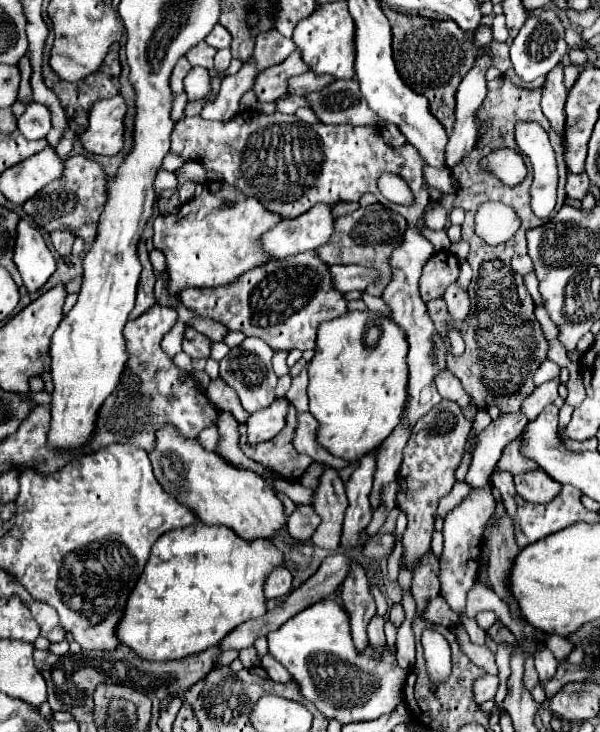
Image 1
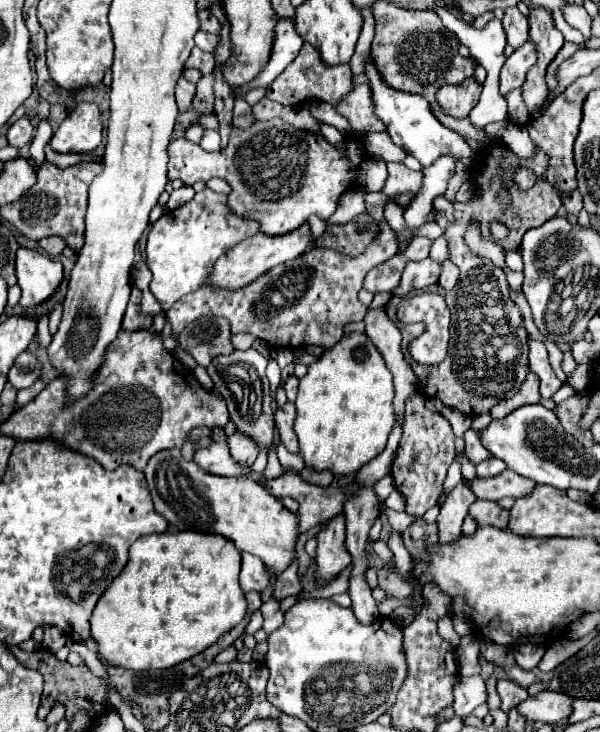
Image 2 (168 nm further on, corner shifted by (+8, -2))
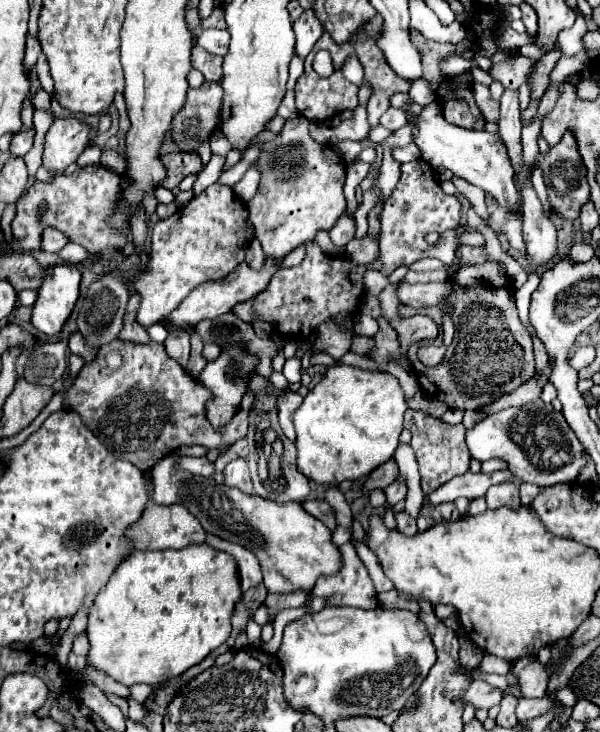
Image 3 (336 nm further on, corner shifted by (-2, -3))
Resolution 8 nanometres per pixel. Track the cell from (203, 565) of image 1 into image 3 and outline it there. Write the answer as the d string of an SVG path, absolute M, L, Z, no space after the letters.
M198 544L198 546L186 546L180 550L154 550L154 552L134 552L130 558L126 558L120 568L116 568L116 572L112 574L112 578L108 580L108 584L96 594L94 604L90 608L88 614L88 642L90 642L90 652L88 652L88 664L94 666L96 670L102 670L104 674L108 674L110 678L114 678L116 682L124 684L124 686L132 686L132 684L160 684L166 682L170 678L180 676L182 672L186 672L188 668L192 668L194 664L202 662L214 648L218 648L220 644L226 642L226 638L230 636L230 614L234 604L240 600L240 580L238 580L238 572L236 572L236 562L232 560L232 556L226 556L226 552L214 550L208 544Z

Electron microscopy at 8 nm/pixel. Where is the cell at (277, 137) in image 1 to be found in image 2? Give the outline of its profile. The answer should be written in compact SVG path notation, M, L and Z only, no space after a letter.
M282 119L272 121L256 121L246 129L232 127L230 141L222 151L204 151L198 143L190 143L184 137L172 139L168 147L168 179L182 179L184 185L194 185L196 181L208 181L212 177L226 179L232 187L228 195L228 207L238 217L254 217L260 223L260 231L268 235L284 235L296 227L300 227L310 215L318 215L328 219L338 205L340 195L356 183L360 177L360 163L364 161L364 147L360 145L358 137L346 135L340 143L328 143L320 133L300 131L292 125L284 123Z

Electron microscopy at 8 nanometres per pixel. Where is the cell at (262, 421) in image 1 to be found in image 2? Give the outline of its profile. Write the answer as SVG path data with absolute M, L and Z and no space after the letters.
M236 431L234 435L230 435L228 445L230 445L232 457L238 463L252 465L256 461L256 457L258 457L258 445L248 435L242 435L242 431Z

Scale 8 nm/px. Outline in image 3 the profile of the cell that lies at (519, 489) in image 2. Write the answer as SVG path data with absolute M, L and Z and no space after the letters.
M508 470L506 472L492 472L492 474L466 472L462 476L456 476L452 480L448 480L448 484L442 484L434 492L430 492L426 496L426 502L442 504L442 502L452 502L460 496L466 496L466 498L474 500L474 498L484 496L490 486L500 484L500 482L512 482L512 480L514 480L514 476Z

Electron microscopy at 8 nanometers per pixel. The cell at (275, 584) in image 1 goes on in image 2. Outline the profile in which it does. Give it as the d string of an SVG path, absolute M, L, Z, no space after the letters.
M242 553L242 571L240 571L240 585L244 593L250 591L264 591L272 581L270 569L254 555Z

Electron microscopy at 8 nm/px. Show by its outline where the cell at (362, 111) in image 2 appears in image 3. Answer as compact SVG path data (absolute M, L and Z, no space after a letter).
M388 108L388 110L384 112L382 120L380 120L380 124L382 124L384 128L388 128L388 130L398 130L398 128L402 128L406 122L408 122L408 120L406 120L406 112L400 110L400 108Z

